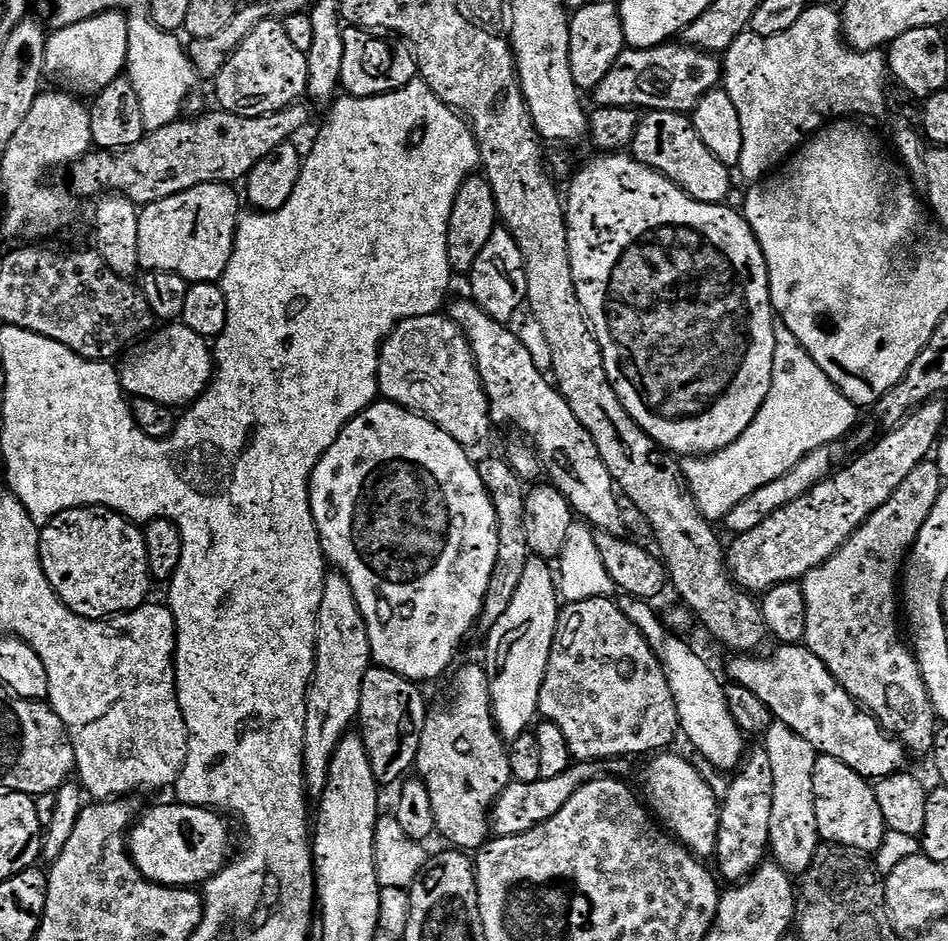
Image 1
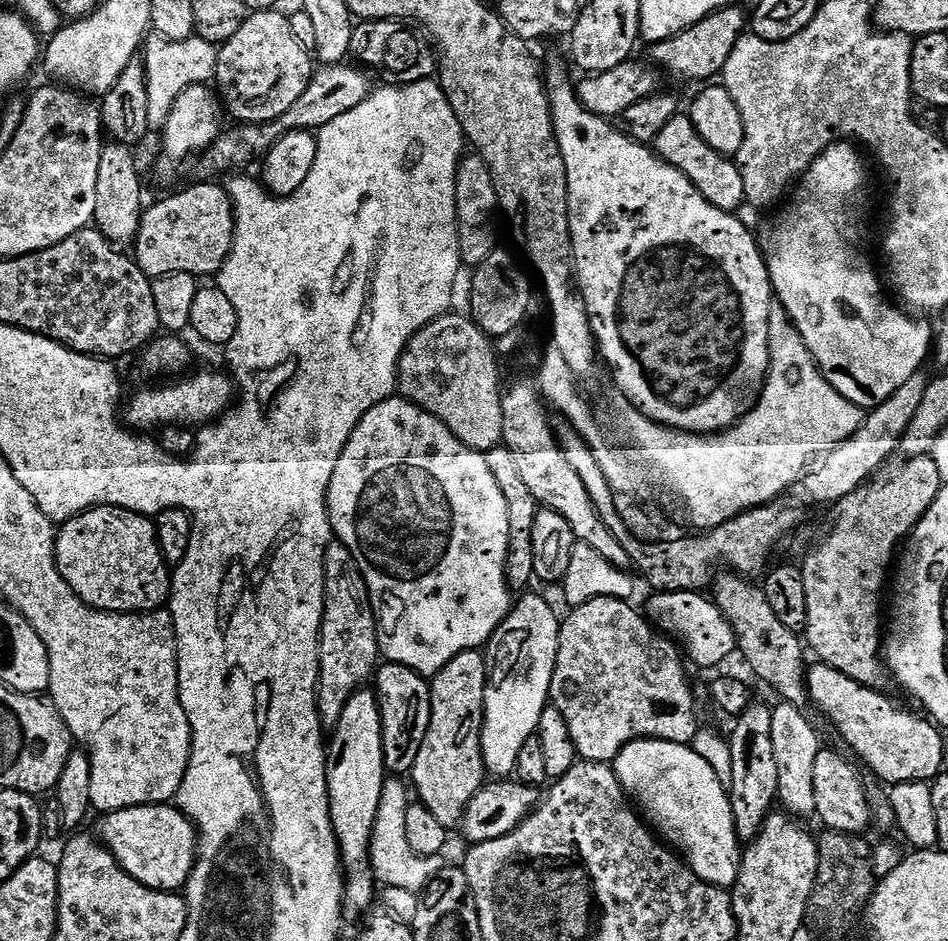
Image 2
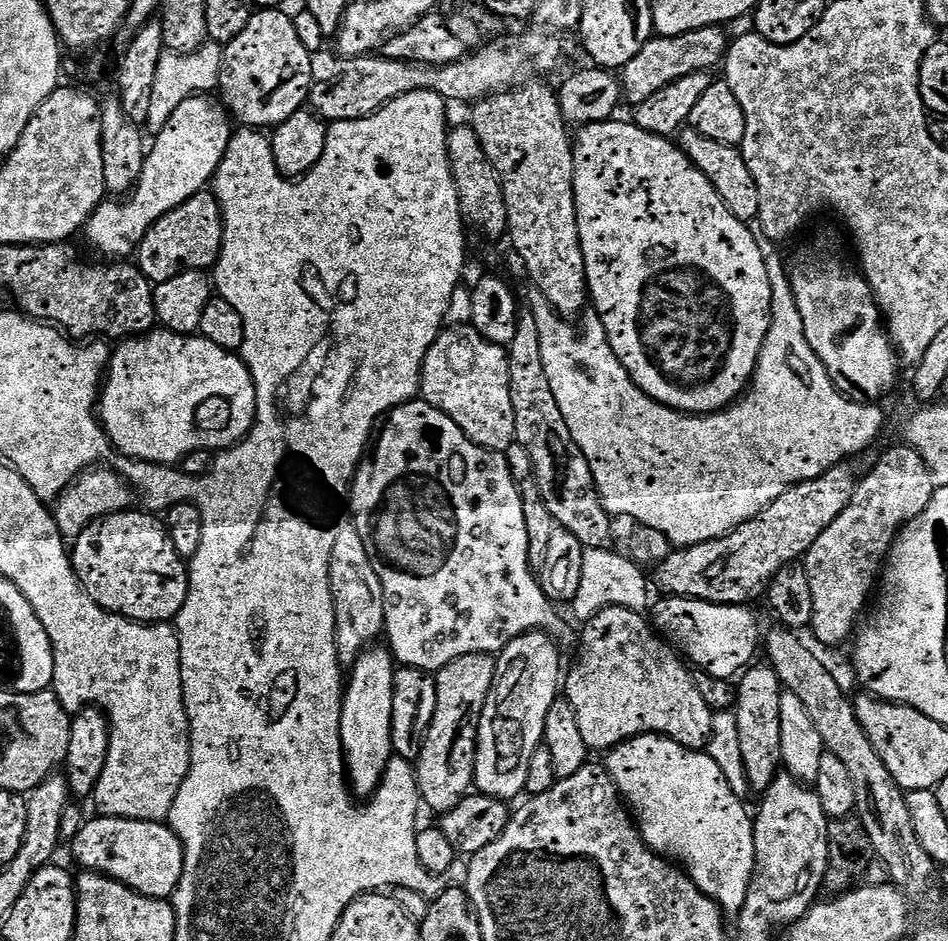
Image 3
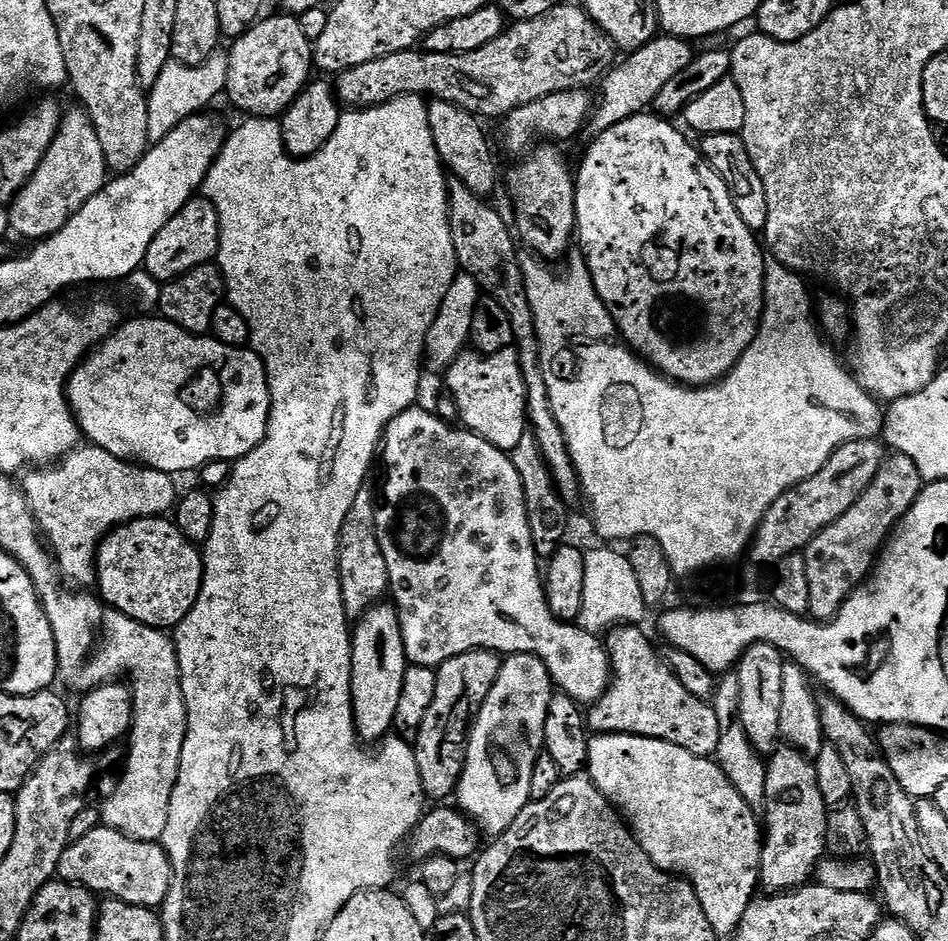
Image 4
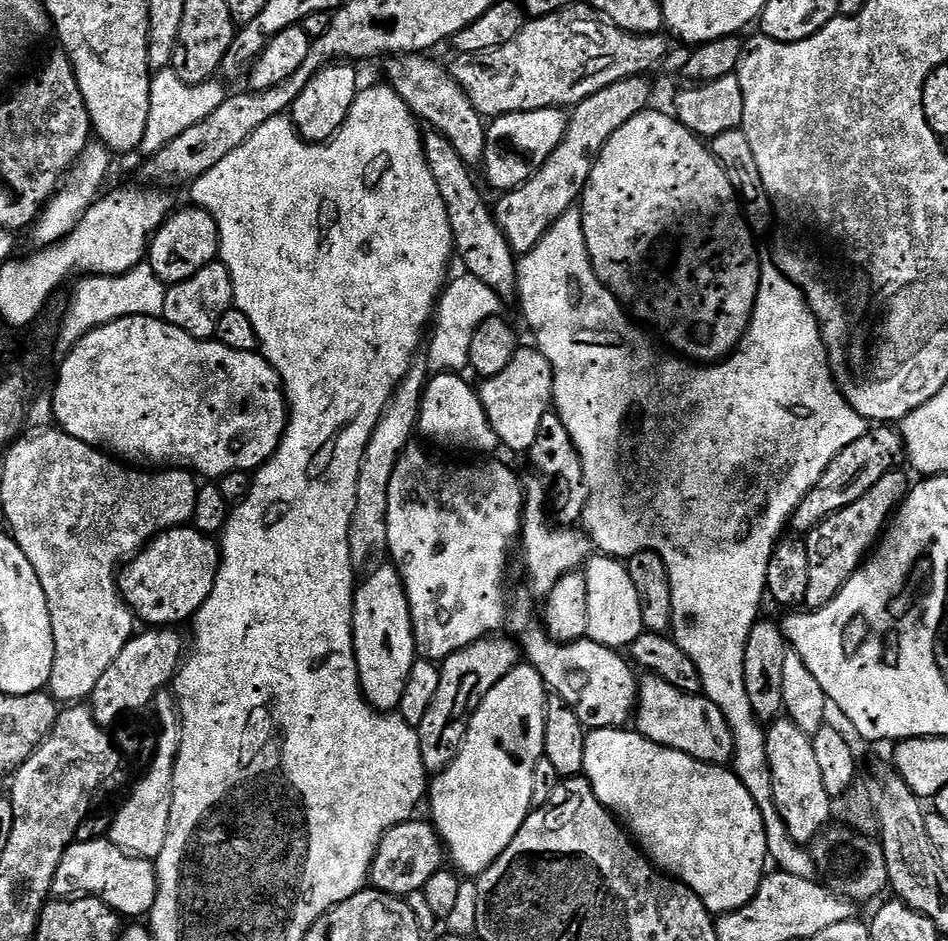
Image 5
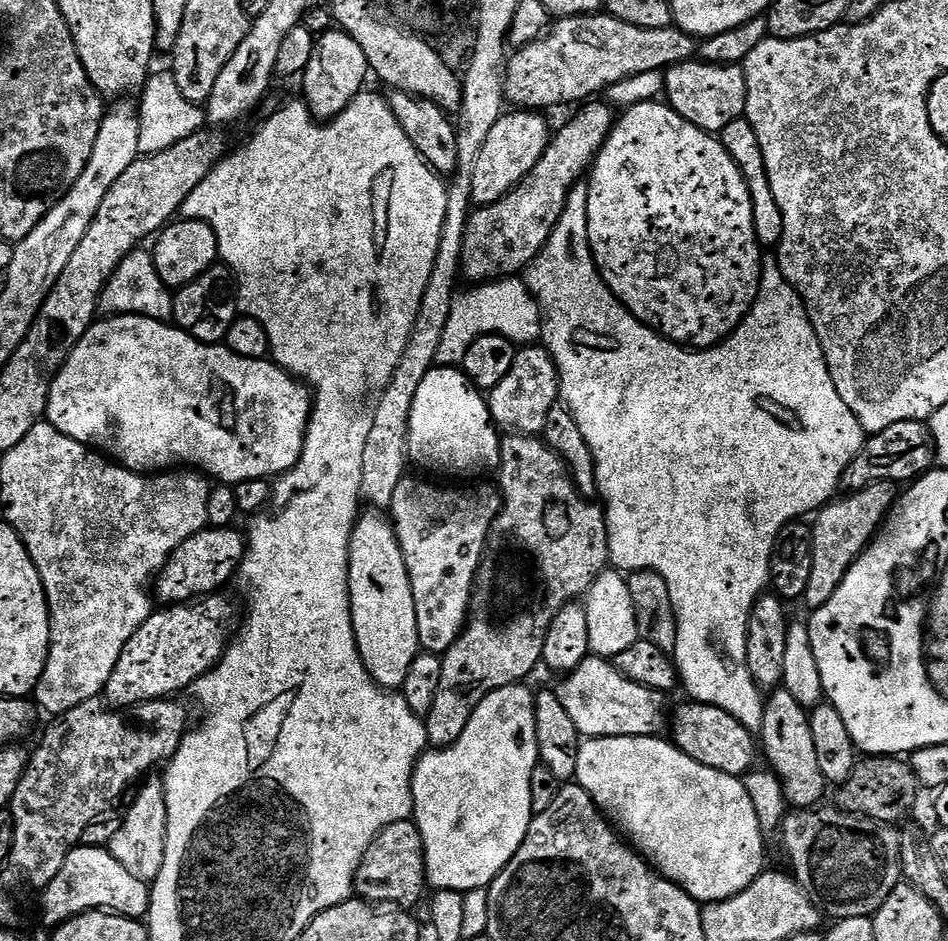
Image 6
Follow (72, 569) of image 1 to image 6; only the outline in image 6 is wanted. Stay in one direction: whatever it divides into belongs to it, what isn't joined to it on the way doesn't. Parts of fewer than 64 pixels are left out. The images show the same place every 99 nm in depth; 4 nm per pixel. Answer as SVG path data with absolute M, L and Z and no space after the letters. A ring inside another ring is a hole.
M235 527L213 528L186 538L182 546L166 562L154 581L154 596L161 605L187 604L195 601L195 596L211 597L221 591L220 587L228 579L235 577L240 571L240 563L244 560L246 536L243 531L236 532Z

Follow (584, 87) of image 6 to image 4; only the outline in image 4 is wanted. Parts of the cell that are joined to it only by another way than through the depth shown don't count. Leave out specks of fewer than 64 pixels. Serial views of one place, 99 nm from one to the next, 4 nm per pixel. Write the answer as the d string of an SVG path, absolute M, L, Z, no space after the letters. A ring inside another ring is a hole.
M561 2L545 16L515 21L501 36L494 38L494 42L486 42L486 46L470 50L466 54L434 54L423 50L409 50L374 58L374 62L362 62L362 66L348 68L335 77L334 91L337 101L345 109L359 110L376 108L379 104L385 104L399 96L429 96L432 100L457 104L480 118L503 118L515 108L533 104L555 92L584 88L592 83L595 85L608 69L613 67L614 45L583 8L572 4Z

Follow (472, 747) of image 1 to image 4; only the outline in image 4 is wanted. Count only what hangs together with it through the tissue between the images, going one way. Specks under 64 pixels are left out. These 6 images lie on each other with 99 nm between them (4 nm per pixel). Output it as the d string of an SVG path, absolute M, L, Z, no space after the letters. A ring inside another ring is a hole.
M481 650L450 658L436 669L434 702L422 718L422 726L414 737L418 774L424 783L425 797L444 802L460 785L464 763L468 757L468 733L472 731L476 715L486 702L500 673L502 660L497 653Z

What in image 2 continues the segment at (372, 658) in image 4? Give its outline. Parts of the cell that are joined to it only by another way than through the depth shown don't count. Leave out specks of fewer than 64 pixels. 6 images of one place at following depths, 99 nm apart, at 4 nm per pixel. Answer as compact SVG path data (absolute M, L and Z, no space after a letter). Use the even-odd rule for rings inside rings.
M375 691L355 692L342 710L336 727L331 729L326 744L328 766L328 813L332 819L332 833L340 850L340 862L344 878L345 917L363 917L369 911L372 899L378 896L378 881L372 871L372 831L376 825L378 806L382 802L382 790L386 773L382 750L382 718Z

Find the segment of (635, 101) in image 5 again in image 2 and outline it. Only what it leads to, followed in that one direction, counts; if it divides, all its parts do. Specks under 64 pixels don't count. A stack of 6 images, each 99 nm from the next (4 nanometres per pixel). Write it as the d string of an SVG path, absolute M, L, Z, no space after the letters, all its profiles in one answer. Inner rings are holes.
M739 6L730 8L720 8L717 12L711 12L706 18L702 18L702 22L694 22L694 26L690 26L686 30L682 30L677 36L671 36L665 40L659 40L657 44L651 45L652 51L651 63L657 69L663 70L665 73L673 72L676 76L681 76L684 80L704 80L700 82L708 82L711 76L719 77L723 73L726 62L730 62L730 54L734 50L734 46L740 41L741 36L746 32L746 12Z

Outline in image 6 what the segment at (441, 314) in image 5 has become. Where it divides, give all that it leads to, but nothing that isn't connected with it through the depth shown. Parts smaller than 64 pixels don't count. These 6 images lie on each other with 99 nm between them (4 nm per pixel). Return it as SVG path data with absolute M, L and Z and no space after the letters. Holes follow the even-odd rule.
M505 278L491 282L480 282L469 292L461 291L452 303L442 342L438 345L436 364L440 366L460 366L466 358L466 350L480 336L498 334L511 340L517 346L532 346L542 336L542 313L540 303L532 297L527 283L520 278Z

